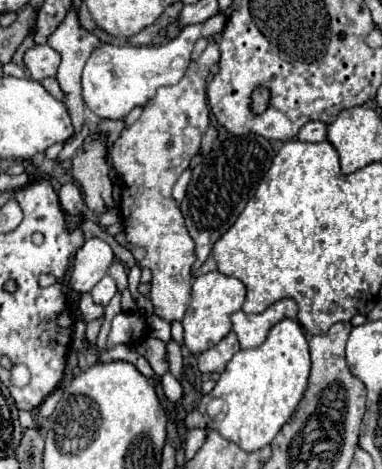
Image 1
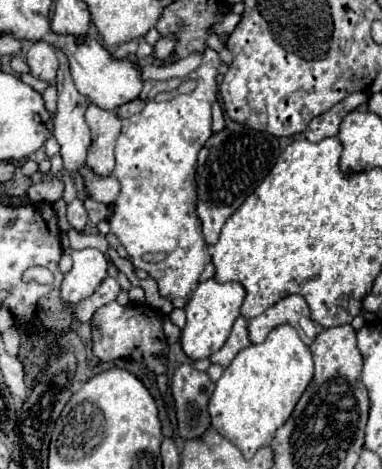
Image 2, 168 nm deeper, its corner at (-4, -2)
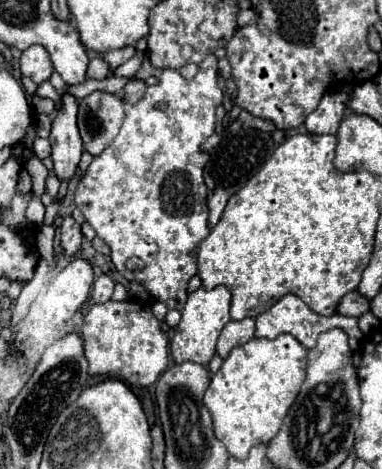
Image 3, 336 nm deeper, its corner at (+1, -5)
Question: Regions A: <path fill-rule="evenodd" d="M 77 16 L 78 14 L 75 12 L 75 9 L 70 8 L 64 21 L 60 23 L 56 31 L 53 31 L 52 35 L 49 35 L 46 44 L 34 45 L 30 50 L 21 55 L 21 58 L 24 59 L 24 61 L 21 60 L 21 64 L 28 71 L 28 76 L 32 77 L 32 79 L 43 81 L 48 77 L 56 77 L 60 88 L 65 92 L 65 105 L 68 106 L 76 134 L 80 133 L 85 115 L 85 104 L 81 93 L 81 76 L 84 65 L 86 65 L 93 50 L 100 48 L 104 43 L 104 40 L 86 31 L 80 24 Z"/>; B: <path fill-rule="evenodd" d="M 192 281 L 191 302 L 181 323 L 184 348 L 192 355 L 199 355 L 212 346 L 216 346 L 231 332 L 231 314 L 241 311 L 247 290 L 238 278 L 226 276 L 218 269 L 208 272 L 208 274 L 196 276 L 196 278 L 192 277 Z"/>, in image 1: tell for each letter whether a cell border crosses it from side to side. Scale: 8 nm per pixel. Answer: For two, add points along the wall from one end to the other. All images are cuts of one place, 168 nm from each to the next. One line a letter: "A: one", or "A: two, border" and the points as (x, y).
A: two, border (46, 43), (60, 55), (60, 62), (54, 74), (55, 76)
B: one

